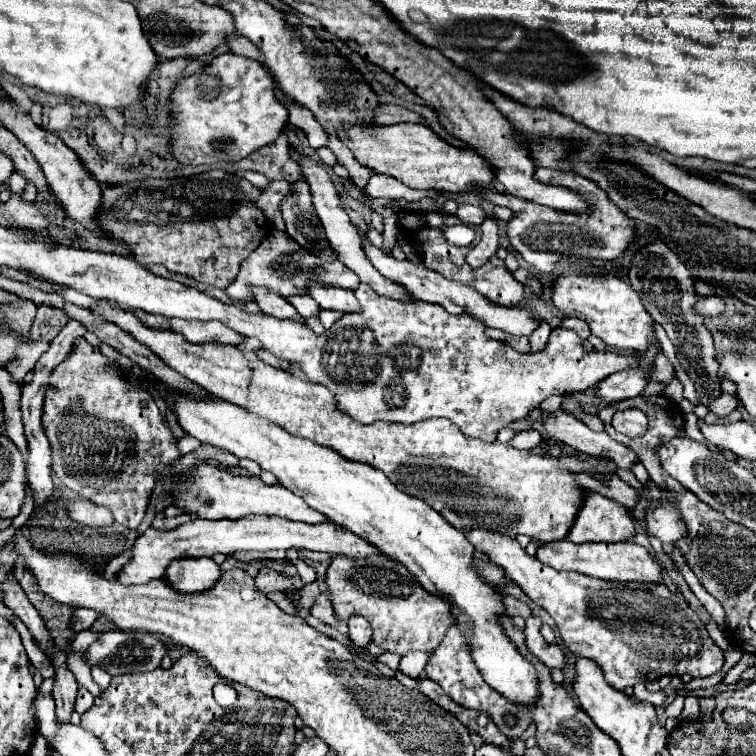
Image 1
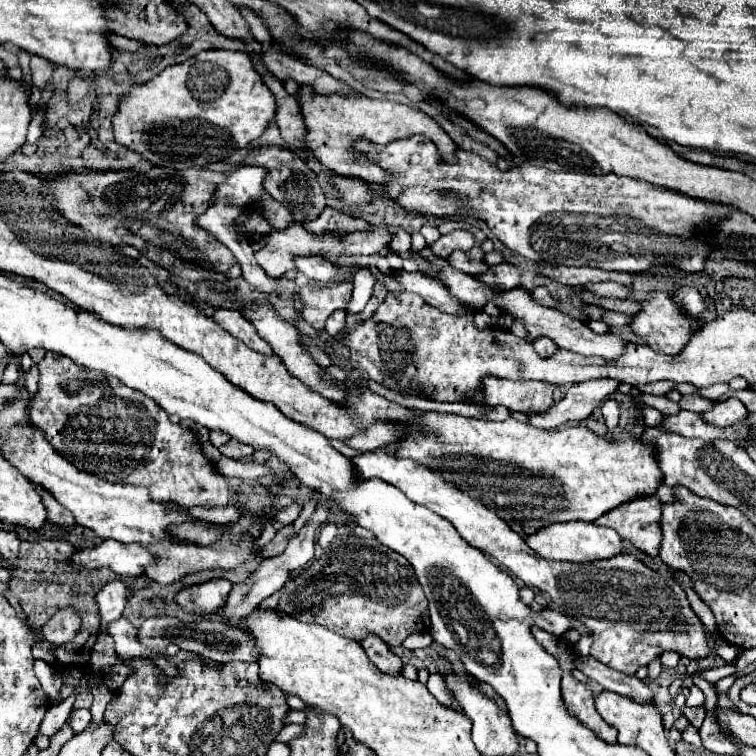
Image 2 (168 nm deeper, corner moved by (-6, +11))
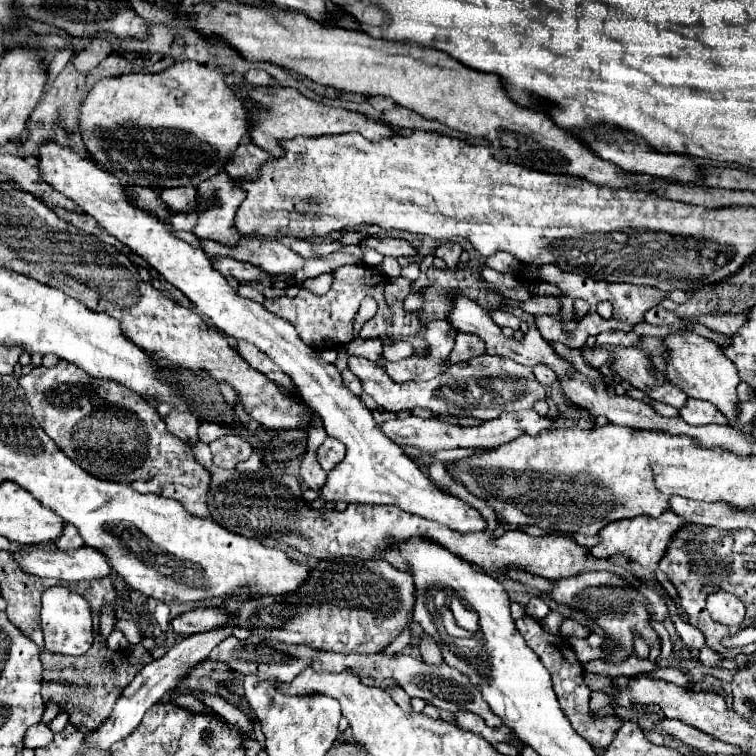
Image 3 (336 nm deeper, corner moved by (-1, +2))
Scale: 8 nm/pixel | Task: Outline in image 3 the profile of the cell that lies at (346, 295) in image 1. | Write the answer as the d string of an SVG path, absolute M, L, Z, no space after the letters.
M241 238L235 248L221 246L211 240L203 240L203 250L209 256L231 256L243 262L251 262L273 276L291 276L297 270L303 270L303 258L295 254L291 248L279 244L273 238Z

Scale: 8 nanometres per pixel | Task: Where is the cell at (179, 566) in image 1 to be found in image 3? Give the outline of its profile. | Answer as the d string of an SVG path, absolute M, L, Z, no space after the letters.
M219 606L209 608L197 608L191 612L185 612L171 620L171 626L181 636L191 636L197 632L207 632L219 626L225 626L229 622L227 612L223 612Z

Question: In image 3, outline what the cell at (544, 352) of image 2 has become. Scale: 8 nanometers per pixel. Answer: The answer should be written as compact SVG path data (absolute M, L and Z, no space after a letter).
M545 364L533 366L533 374L535 374L535 378L537 378L541 384L553 384L555 378L557 378L557 374L555 374L549 366L545 366Z

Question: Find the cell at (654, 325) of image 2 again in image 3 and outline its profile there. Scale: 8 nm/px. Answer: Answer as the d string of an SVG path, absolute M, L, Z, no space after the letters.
M679 330L679 332L669 332L663 338L663 346L667 350L667 380L671 384L675 384L677 388L681 388L689 398L699 398L699 400L707 400L711 404L715 404L727 418L735 420L737 416L737 370L733 366L733 362L721 352L721 348L713 342L707 340L703 336L691 334L687 330Z

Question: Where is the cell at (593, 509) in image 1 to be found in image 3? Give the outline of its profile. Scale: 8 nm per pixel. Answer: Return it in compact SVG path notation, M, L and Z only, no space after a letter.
M667 510L665 514L661 514L659 518L649 518L649 516L641 516L641 518L627 518L627 520L615 520L611 524L607 524L605 528L601 528L599 538L601 542L597 546L591 548L591 554L595 558L607 558L613 554L621 554L625 558L629 558L631 562L639 564L647 574L655 574L659 560L663 558L667 544L673 536L673 532L677 528L681 528L685 522L675 516L671 510Z

